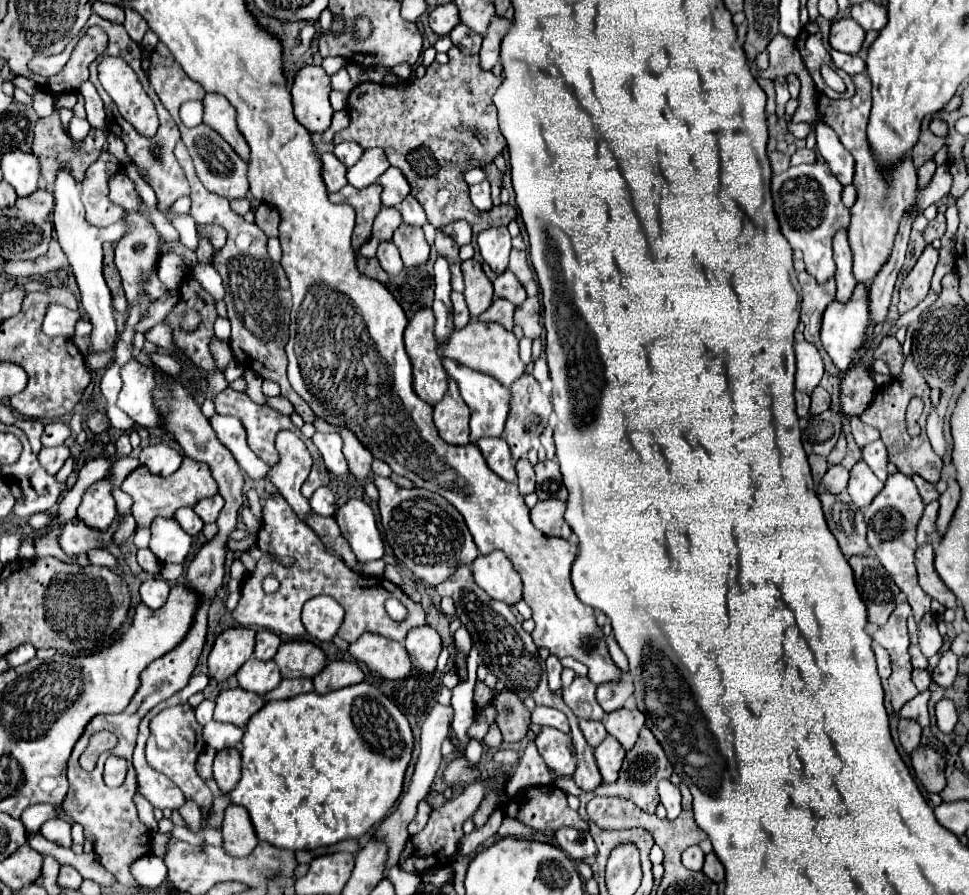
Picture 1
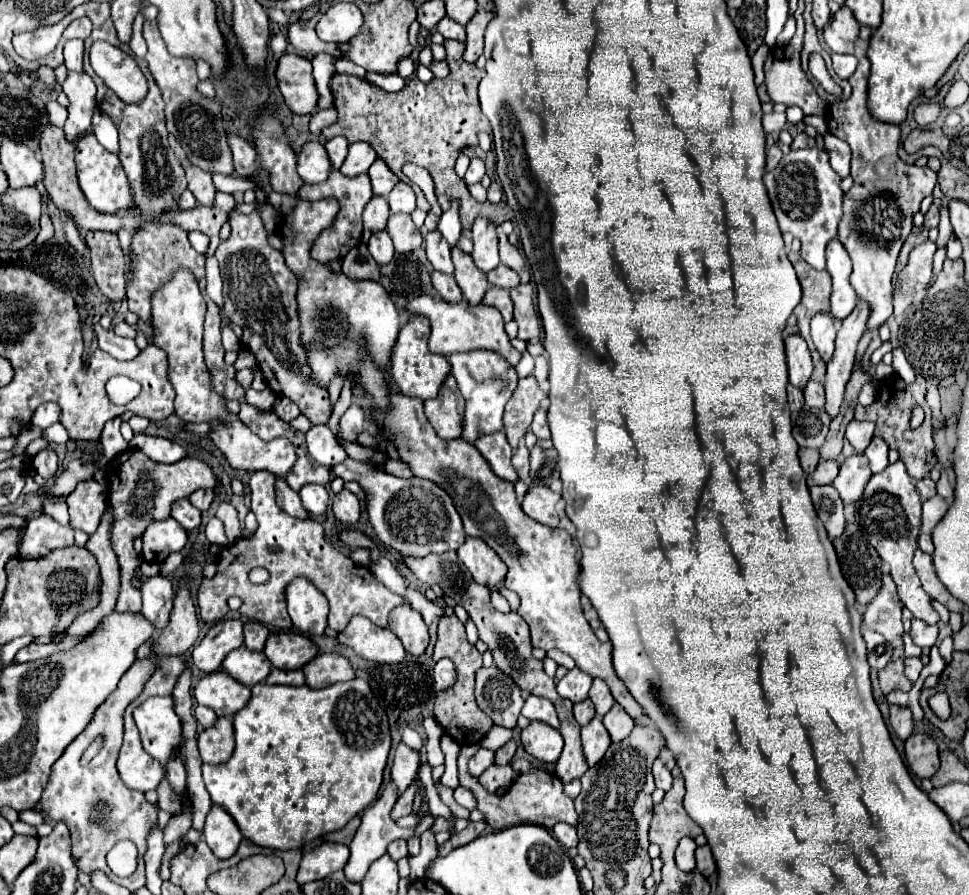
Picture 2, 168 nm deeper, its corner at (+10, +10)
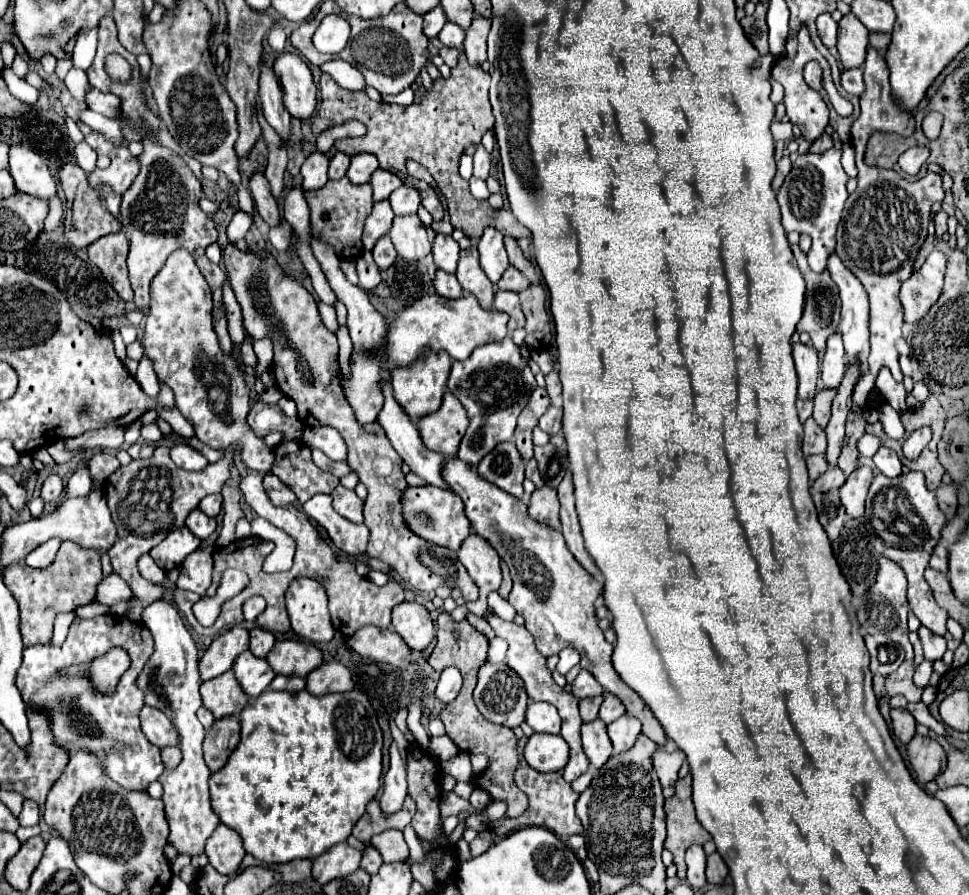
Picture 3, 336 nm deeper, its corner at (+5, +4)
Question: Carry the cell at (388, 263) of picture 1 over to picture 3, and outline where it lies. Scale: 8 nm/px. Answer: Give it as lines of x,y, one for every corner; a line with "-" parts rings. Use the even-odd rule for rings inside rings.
385,236
377,242
377,246
373,248
373,258
375,258
375,264
379,266
379,270
387,270
395,262
397,252
393,250
393,242
389,236

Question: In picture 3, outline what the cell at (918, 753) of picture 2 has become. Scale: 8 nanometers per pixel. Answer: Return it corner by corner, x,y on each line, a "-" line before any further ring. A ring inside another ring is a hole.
915,734
913,740
907,744
907,756
921,784
935,780
935,776
941,774
941,770
947,764
947,754
943,746
929,736

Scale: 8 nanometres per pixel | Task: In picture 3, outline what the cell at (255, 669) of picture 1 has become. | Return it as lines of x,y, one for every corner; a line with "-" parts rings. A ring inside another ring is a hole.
251,652
239,654
239,658
233,664
233,672
245,694
259,696
263,690
269,688
271,680
277,676
265,658
257,658

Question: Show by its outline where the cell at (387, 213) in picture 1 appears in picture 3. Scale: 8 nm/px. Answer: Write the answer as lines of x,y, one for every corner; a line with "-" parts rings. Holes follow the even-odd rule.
381,200
381,202
373,204
373,212
367,216
365,226
363,226
363,248
367,252
371,252
375,242
389,232
393,216
395,214
391,210
389,200

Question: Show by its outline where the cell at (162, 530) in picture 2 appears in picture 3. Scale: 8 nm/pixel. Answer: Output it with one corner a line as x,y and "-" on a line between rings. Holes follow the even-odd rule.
183,526
183,528
173,530
149,554
153,556
157,566
161,566
163,570
173,570
173,568
181,566
183,560
187,558
187,554
195,552
199,548
199,544
201,544
201,540

